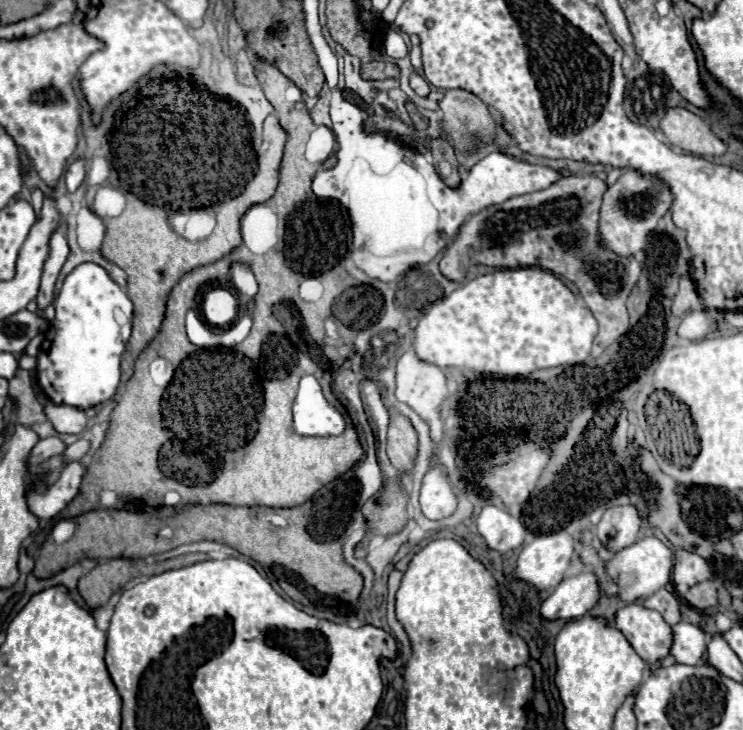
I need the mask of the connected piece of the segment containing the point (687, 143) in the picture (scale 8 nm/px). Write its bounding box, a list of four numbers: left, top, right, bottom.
[660,107,726,157]

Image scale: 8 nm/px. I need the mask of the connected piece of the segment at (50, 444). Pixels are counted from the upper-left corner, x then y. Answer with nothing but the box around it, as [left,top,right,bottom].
[28,437,66,467]

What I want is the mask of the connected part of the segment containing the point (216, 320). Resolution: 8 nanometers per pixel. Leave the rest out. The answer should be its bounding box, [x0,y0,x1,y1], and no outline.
[200,287,238,329]

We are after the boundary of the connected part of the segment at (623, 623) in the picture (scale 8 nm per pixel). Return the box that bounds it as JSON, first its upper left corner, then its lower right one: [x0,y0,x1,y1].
[614,603,672,665]

